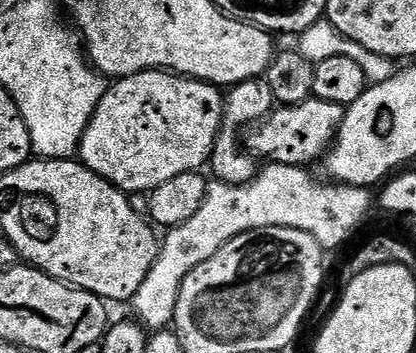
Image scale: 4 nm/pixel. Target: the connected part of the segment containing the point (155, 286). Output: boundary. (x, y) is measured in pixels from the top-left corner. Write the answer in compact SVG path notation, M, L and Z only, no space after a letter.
M269 163L258 170L256 179L243 185L210 182L207 197L203 197L203 206L196 211L195 217L164 232L151 273L147 273L143 285L139 285L139 293L135 293L131 300L137 314L134 315L136 322L150 332L168 328L175 317L179 289L187 273L203 265L207 257L215 257L227 241L248 231L264 227L299 229L310 235L322 252L330 253L343 246L364 221L369 206L374 206L374 192L367 187L347 187L336 181L320 183L305 171L308 170L304 166Z

